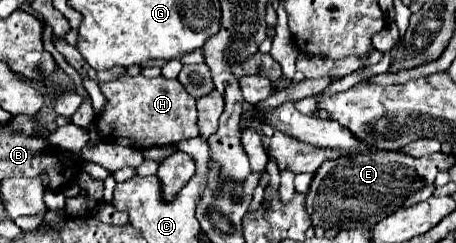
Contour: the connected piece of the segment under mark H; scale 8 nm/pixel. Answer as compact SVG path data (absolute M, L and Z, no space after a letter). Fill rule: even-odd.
M120 76L114 82L100 86L104 96L108 98L108 104L104 112L100 114L96 126L102 132L106 140L128 140L128 142L116 142L126 144L136 150L144 150L150 146L168 146L178 144L188 138L198 136L196 126L196 102L194 98L184 90L184 86L172 82L168 84L168 78L144 78L138 76Z

